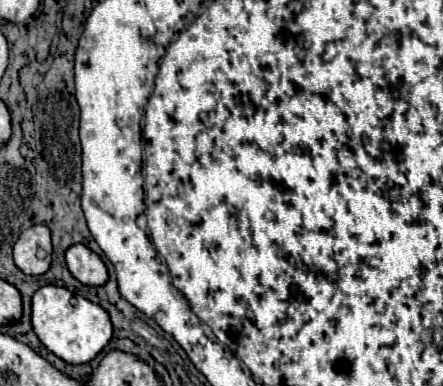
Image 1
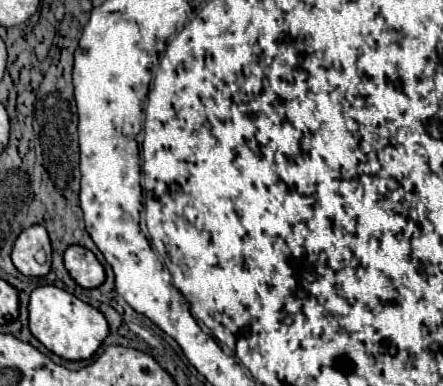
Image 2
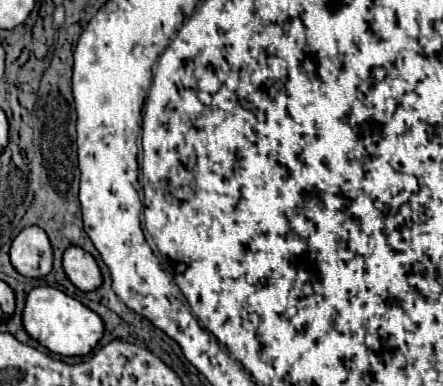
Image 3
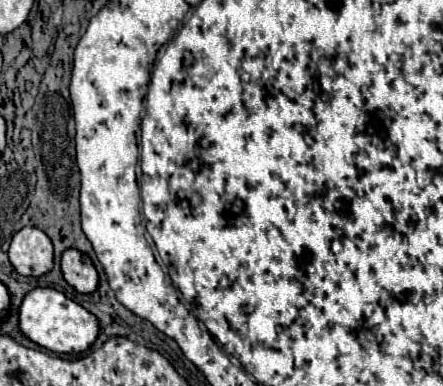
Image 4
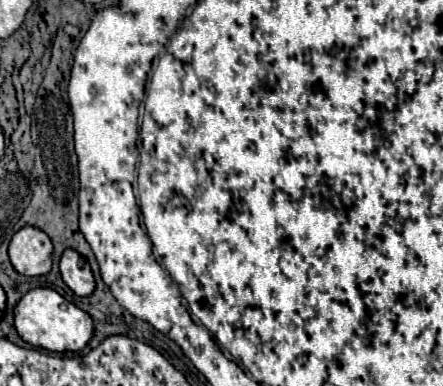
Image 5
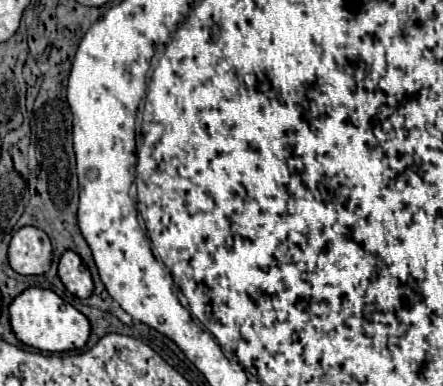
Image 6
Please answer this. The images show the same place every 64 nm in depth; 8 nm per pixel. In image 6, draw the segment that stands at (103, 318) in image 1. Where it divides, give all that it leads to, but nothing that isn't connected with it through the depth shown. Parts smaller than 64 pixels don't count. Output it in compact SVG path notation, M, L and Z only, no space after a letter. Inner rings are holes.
M28 288L10 304L10 324L18 340L44 352L80 350L90 338L90 322L72 304L64 302L56 292L44 288Z

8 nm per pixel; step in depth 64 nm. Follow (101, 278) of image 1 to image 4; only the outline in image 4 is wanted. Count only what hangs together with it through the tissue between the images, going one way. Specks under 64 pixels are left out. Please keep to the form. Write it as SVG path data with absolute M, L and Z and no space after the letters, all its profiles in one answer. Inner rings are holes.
M68 248L62 254L62 272L64 280L82 294L90 294L98 288L98 272L90 256L76 248Z

